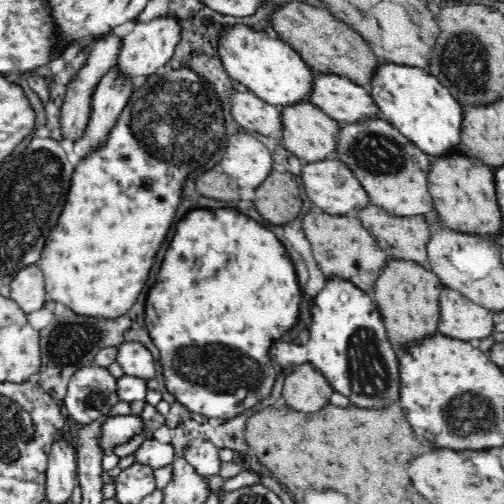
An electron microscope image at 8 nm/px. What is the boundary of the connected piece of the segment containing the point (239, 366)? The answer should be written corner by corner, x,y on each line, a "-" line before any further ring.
215,207
210,210
200,208
188,212
184,218
180,218
178,224
174,226
174,236
170,240
164,262
160,266
158,280
146,300
146,330
159,351
158,360
159,367
162,368
164,387
182,406
196,414
203,414
208,419
232,418
242,410
247,412
261,404
263,396
270,392
275,380
275,371
272,369
273,361
269,352
272,350
274,342
278,342
282,334
289,331
297,322
299,302
302,296
302,290
298,288
299,281
296,280
294,266
292,266
290,258
286,256
286,248
282,246
282,242
274,236
274,232
265,228
264,225
260,225
254,218
250,218
245,213
236,212
236,210
226,207

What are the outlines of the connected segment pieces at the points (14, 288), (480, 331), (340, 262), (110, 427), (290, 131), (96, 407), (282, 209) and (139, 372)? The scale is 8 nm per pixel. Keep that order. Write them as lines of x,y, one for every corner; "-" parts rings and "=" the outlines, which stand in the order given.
36,263
29,264
11,281
10,296
26,314
44,308
45,284
=
443,286
439,294
437,332
476,343
493,331
491,314
490,309
476,304
460,291
=
311,208
302,216
300,228
303,236
308,238
312,255
326,278
344,277
346,280
352,280
358,288
366,291
373,288
389,256
378,247
375,239
354,215
314,212
=
116,415
108,417
103,426
103,448
110,448
114,444
122,444
134,438
152,439
154,431
152,424
140,415
=
302,100
292,104
279,106
280,113
280,144
302,161
320,160
332,157
334,150
334,130
336,120
330,118
324,111
312,103
=
96,364
84,367
69,380
62,400
69,418
77,424
90,424
118,403
116,379
108,369
=
271,168
268,176
262,180
262,184
256,186
253,204
264,219
280,226
284,225
287,221
297,218
298,213
301,211
302,202
300,190
293,175
288,171
278,172
278,170
=
138,342
123,343
116,353
116,362
120,364
124,375
144,381
152,380
156,371
150,352

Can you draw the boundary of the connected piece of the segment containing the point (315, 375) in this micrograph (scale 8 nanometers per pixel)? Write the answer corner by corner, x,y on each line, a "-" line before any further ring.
309,360
296,361
291,364
291,372
284,380
281,393
282,401
290,404
292,408
298,408
302,412
314,412
314,408
322,408
322,404
326,404
326,400
332,396
332,386
322,371

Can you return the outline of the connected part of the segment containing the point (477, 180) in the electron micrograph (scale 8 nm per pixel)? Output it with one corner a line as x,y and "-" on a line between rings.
455,147
448,149
446,153
431,156
426,174
434,210
450,229
477,233
486,238
498,230
501,216
495,198
494,171
491,165
469,155
462,147

